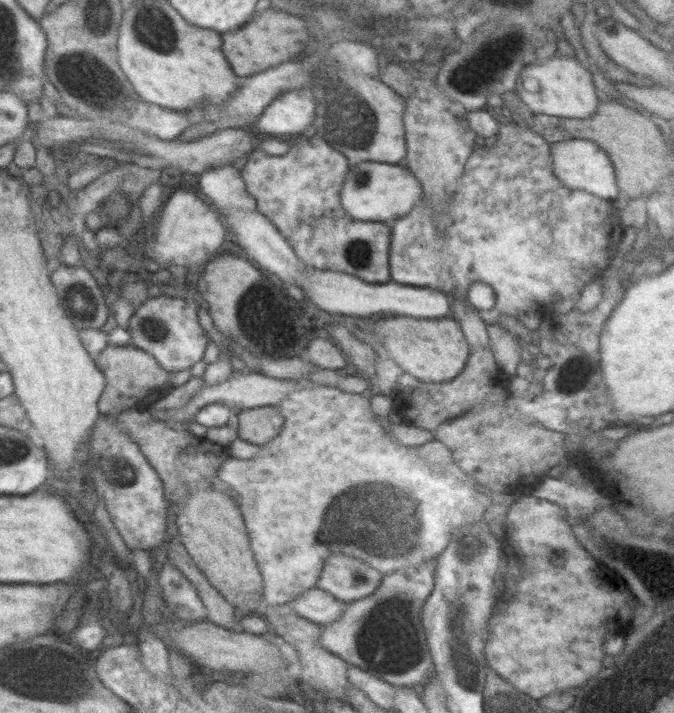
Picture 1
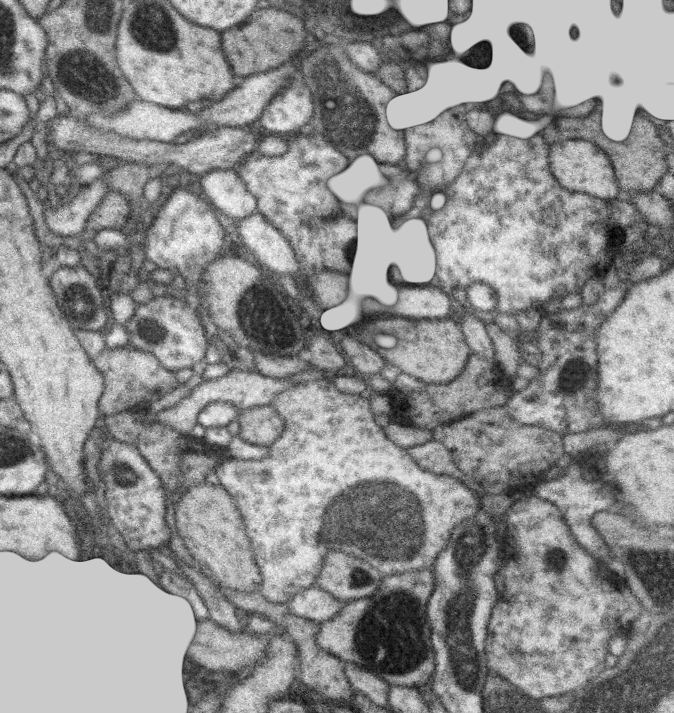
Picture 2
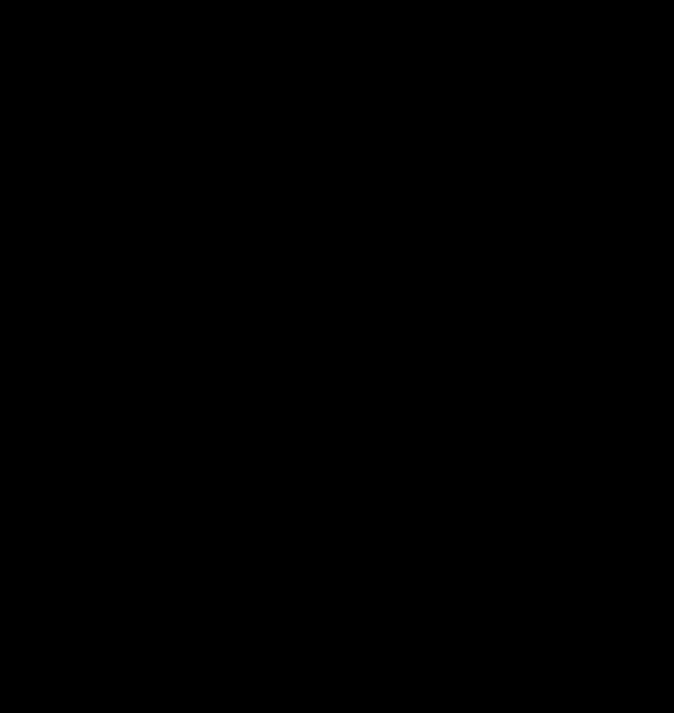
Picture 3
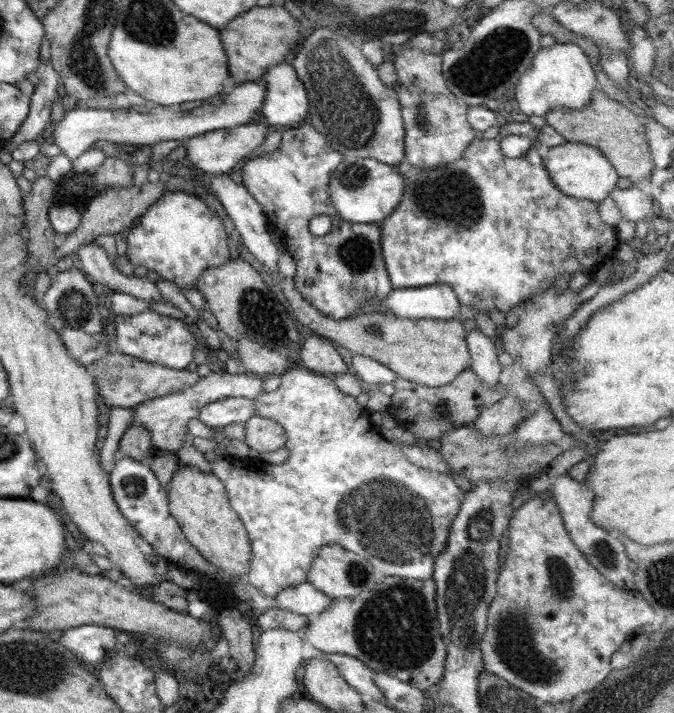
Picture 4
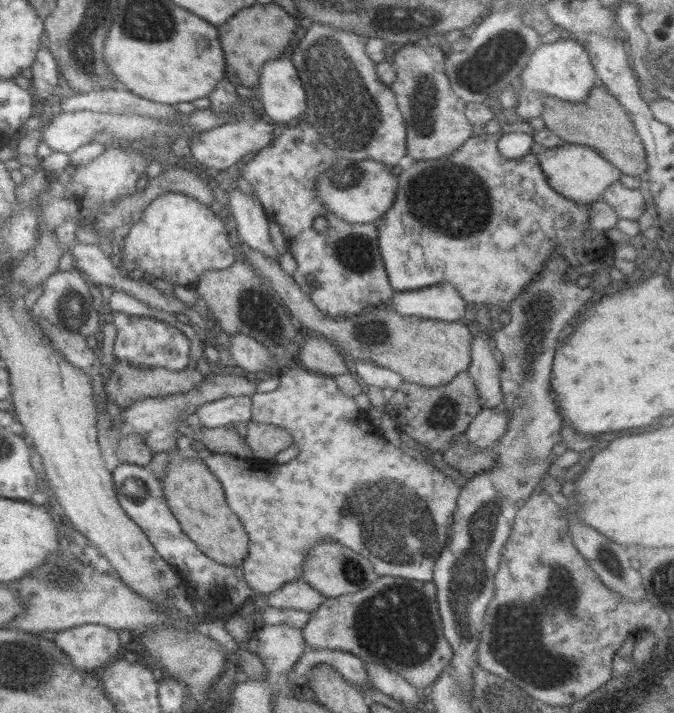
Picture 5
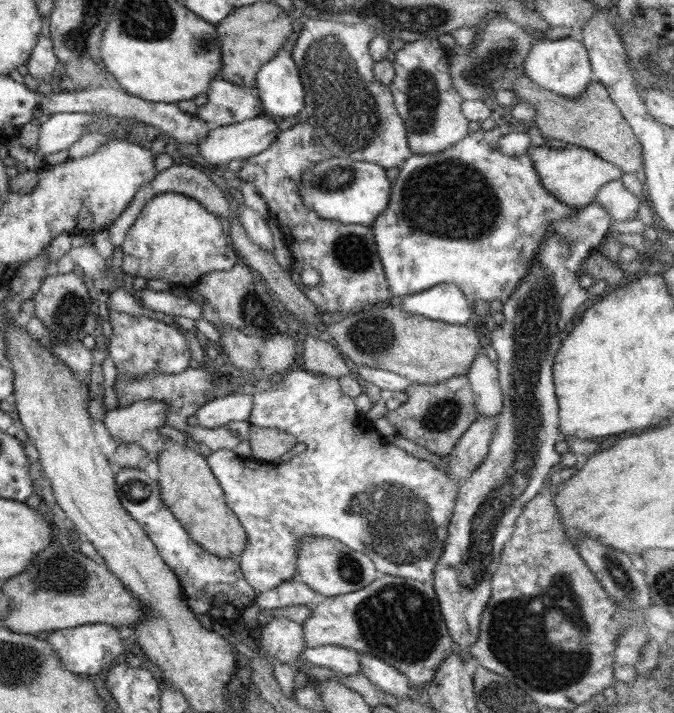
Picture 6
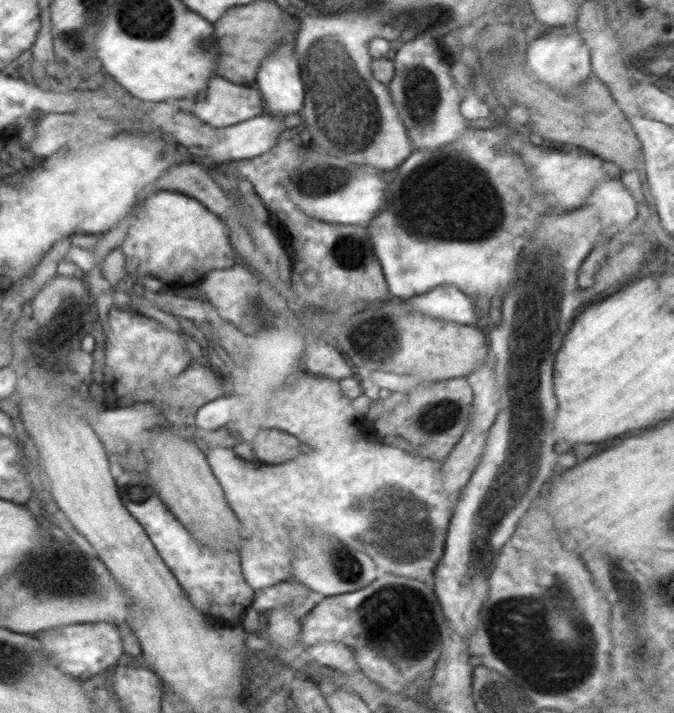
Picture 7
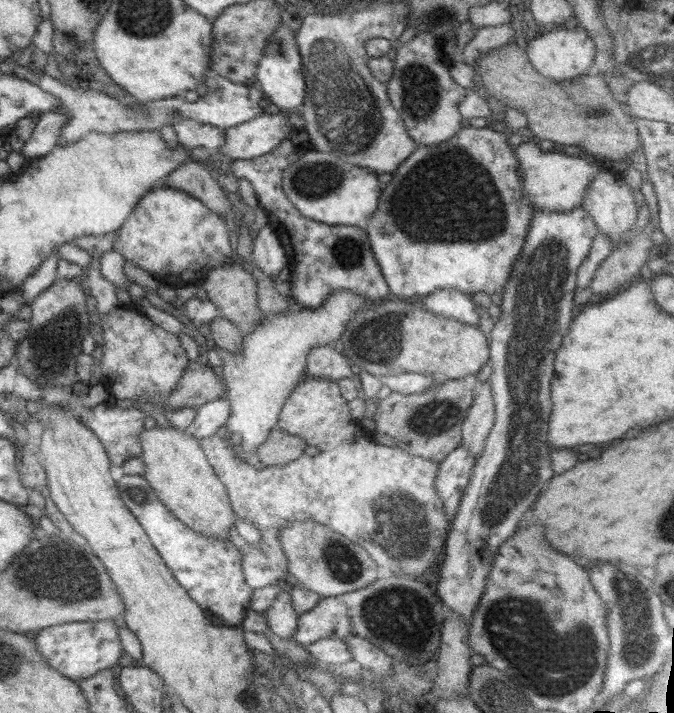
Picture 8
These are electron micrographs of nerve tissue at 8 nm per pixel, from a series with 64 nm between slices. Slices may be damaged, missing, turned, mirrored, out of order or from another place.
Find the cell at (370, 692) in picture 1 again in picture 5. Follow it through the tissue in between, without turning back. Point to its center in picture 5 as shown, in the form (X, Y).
(352, 668)

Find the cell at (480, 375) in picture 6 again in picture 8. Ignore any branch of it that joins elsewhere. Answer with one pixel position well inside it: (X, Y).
(481, 419)

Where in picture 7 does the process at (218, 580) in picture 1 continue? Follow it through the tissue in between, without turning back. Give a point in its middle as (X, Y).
(186, 487)

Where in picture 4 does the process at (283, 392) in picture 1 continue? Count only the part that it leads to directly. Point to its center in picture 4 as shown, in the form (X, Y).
(168, 418)

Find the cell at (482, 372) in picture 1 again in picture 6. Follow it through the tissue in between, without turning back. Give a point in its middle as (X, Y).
(435, 417)

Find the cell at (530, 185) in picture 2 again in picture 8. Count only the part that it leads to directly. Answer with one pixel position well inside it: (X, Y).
(455, 216)

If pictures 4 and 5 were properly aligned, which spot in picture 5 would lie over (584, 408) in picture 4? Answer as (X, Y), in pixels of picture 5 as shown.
(584, 408)

